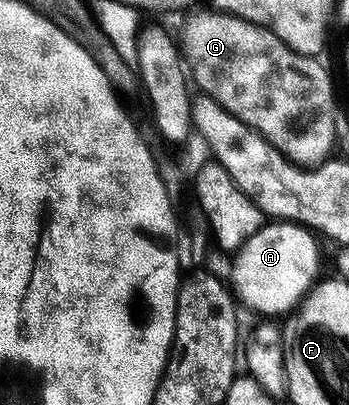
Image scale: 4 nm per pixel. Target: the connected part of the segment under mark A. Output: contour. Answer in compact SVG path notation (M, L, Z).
M278 221L277 223L263 224L262 228L254 232L253 235L249 237L249 239L243 243L241 249L237 250L237 252L233 254L234 285L232 281L232 289L233 289L233 292L236 294L237 300L241 302L241 304L243 301L243 303L246 304L248 308L255 309L255 311L250 310L250 311L253 311L255 314L258 314L258 313L282 313L281 315L289 314L291 310L293 310L295 306L297 306L298 302L301 301L302 298L305 297L306 294L310 292L312 286L315 284L316 278L319 276L319 274L317 275L318 273L318 245L316 242L314 242L314 237L315 237L315 234L311 232L311 230L297 223L291 223L289 221Z

